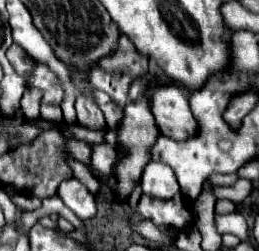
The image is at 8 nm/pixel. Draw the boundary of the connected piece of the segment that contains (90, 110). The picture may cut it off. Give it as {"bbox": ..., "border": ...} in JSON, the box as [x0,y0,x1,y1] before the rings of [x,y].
{"bbox":[75,95,107,129],"border":[[[79,95],[75,101],[75,109],[77,109],[77,121],[85,129],[107,129],[105,117],[91,97]]]}

